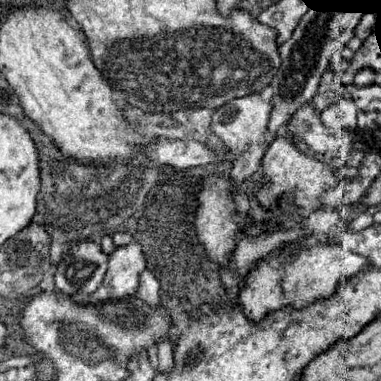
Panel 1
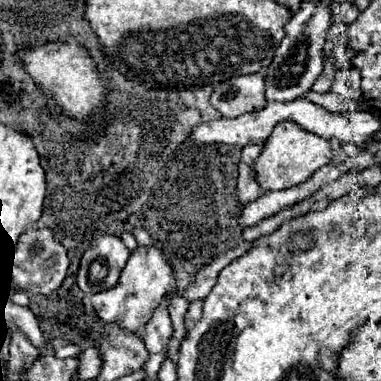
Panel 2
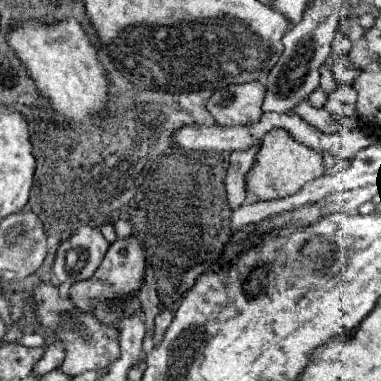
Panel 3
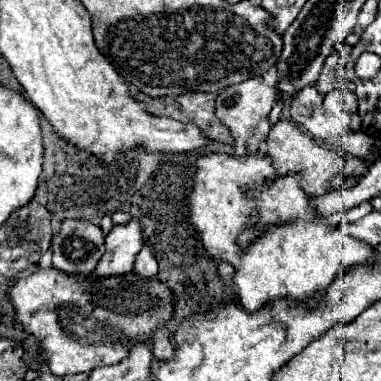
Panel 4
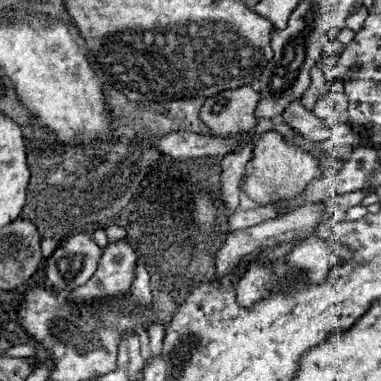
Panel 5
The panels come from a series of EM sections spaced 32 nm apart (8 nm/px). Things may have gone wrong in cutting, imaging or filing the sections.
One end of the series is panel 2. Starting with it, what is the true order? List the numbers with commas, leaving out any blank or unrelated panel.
2, 3, 5, 1, 4

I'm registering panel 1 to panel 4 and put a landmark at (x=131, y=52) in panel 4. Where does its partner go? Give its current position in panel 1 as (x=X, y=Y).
(x=128, y=70)

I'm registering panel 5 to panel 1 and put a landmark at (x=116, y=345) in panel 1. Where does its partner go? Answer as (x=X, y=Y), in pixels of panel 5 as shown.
(x=107, y=336)

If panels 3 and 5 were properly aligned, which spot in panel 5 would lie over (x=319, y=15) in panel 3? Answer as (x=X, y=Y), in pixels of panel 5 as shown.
(x=307, y=20)

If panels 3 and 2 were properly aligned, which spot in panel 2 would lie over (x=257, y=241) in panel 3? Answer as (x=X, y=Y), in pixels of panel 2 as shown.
(x=276, y=230)

